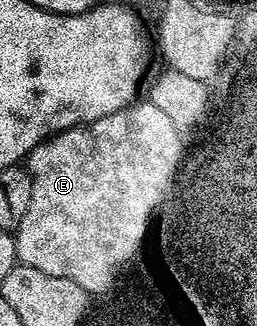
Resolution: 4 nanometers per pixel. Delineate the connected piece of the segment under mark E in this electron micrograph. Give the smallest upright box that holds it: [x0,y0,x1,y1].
[16,102,178,288]

